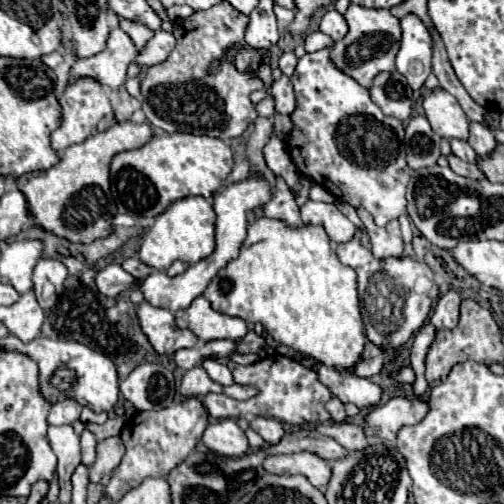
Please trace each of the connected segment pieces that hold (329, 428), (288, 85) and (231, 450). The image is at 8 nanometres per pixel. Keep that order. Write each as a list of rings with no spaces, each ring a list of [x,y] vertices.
[[[328,422],[328,424],[320,424],[316,426],[316,430],[324,436],[330,436],[334,438],[338,444],[342,444],[346,450],[364,450],[368,448],[368,438],[366,438],[366,432],[356,426],[356,424],[350,424],[350,422],[342,422],[342,424],[334,424],[334,422]]]
[[[282,74],[280,80],[276,80],[270,88],[272,98],[274,98],[274,108],[280,114],[292,114],[296,100],[294,100],[294,92],[292,92],[292,82],[288,76]]]
[[[220,420],[210,424],[202,436],[202,442],[216,454],[242,456],[248,452],[248,438],[234,420]]]

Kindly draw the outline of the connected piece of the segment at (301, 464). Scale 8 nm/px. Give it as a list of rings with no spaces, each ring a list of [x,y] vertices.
[[[298,452],[298,454],[286,454],[286,456],[268,456],[264,460],[264,468],[270,474],[290,476],[290,474],[302,474],[310,480],[312,486],[318,490],[324,490],[328,486],[328,480],[332,476],[332,468],[328,460],[320,460],[314,452]]]

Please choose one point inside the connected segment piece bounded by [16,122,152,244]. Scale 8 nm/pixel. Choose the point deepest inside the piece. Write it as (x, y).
(72, 199)

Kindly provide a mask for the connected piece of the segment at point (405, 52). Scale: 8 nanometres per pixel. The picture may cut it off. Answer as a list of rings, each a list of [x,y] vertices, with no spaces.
[[[408,14],[400,20],[402,44],[396,56],[398,72],[408,80],[412,90],[420,90],[432,72],[432,38],[420,18]]]

